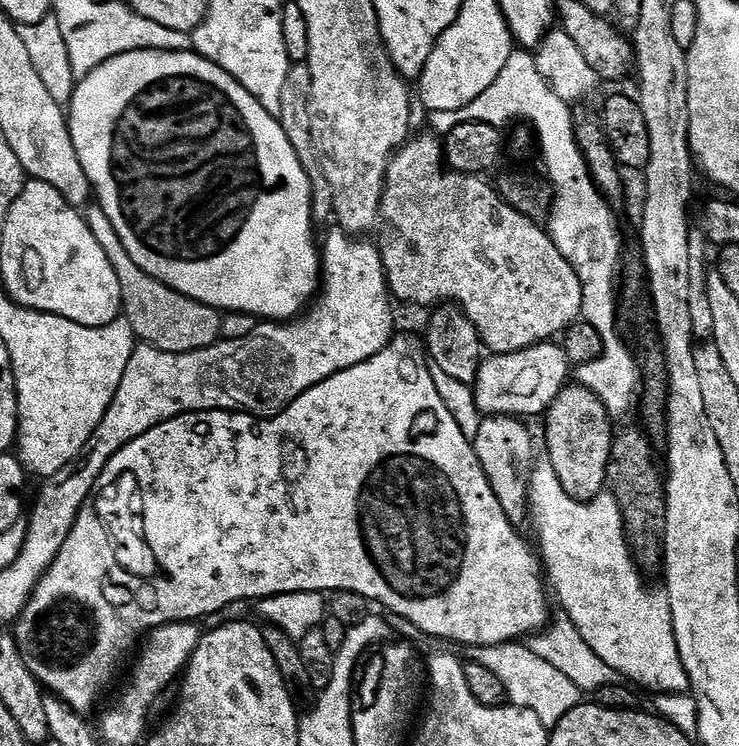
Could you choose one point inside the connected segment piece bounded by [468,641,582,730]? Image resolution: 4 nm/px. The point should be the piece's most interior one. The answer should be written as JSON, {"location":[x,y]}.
{"location":[531,683]}

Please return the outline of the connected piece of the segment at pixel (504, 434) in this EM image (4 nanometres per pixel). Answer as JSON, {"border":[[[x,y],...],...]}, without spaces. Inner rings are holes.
{"border":[[[506,415],[487,416],[481,419],[478,428],[478,435],[473,440],[473,448],[478,460],[482,464],[483,472],[487,481],[490,482],[491,490],[498,502],[502,505],[502,510],[506,513],[506,518],[510,519],[512,525],[522,528],[530,518],[530,505],[528,502],[528,483],[531,480],[531,470],[534,466],[534,442],[527,428],[519,417]]]}

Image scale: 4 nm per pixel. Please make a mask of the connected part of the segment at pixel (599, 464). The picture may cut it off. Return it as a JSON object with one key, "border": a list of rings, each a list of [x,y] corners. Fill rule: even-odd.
{"border":[[[569,383],[558,394],[556,401],[548,407],[542,423],[544,423],[544,444],[548,447],[546,459],[554,466],[554,474],[558,474],[564,492],[570,494],[575,500],[587,502],[605,491],[608,483],[608,463],[610,462],[614,427],[612,428],[613,421],[608,412],[595,396],[591,392],[585,391],[580,384]]]}

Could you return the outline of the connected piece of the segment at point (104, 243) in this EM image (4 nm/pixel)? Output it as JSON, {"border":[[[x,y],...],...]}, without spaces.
{"border":[[[89,203],[83,217],[90,226],[90,234],[98,238],[98,246],[106,250],[106,258],[110,258],[114,274],[118,274],[118,286],[122,291],[121,311],[139,341],[149,343],[166,353],[192,353],[194,350],[209,348],[219,341],[223,317],[217,309],[178,294],[173,288],[141,270],[138,262],[130,258],[126,246],[122,246],[122,238],[118,238],[110,218],[106,218],[99,203]]]}

